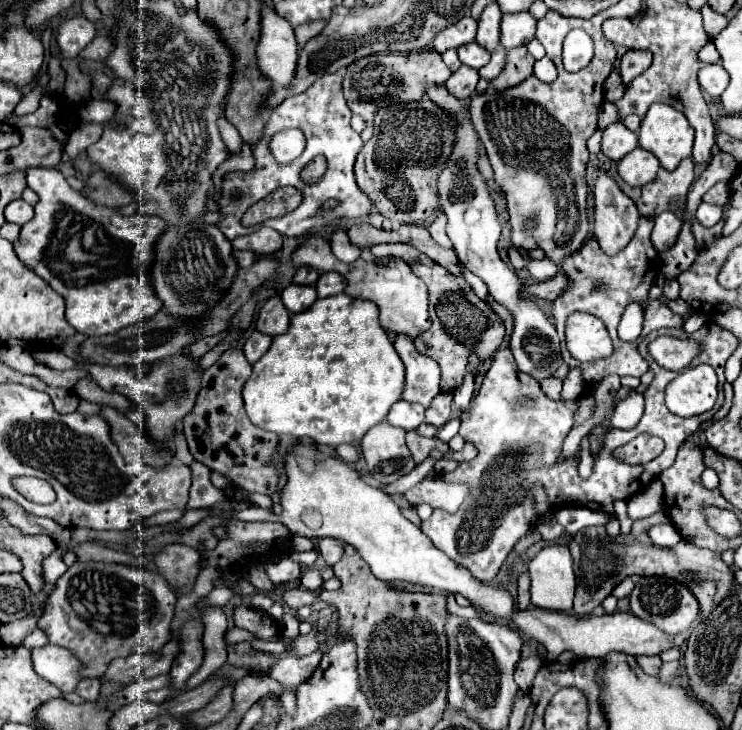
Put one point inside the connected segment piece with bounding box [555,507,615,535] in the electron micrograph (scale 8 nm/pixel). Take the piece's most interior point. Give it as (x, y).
(575, 518)

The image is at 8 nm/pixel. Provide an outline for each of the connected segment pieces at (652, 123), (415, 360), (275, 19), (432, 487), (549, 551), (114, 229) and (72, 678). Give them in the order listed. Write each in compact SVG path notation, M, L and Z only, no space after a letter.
M653 103L645 115L645 119L641 121L641 129L639 129L639 145L647 151L651 151L659 161L661 161L661 167L673 171L679 161L691 157L691 149L693 149L693 137L695 137L695 131L691 129L687 117L673 109L671 105L665 105L665 103Z
M401 333L395 335L393 345L395 345L401 361L405 363L405 369L407 369L407 385L403 391L403 399L413 401L413 403L421 403L427 409L429 403L433 401L433 397L437 393L441 393L439 365L433 359L429 359L427 355L421 355L415 349L413 341L409 337L403 337Z
M265 7L261 17L263 17L261 19L261 35L256 48L259 71L265 77L269 77L275 85L287 87L287 85L291 85L291 81L295 77L295 63L299 59L293 27L283 17L279 17L271 7Z
M435 477L431 481L421 481L413 489L405 493L405 497L411 501L411 505L429 503L433 509L441 507L449 513L455 513L463 499L467 497L469 487L461 483L447 483L441 477Z
M543 547L529 563L531 603L551 611L571 611L575 577L567 547Z
M55 167L27 169L25 175L27 185L37 193L39 201L35 205L35 217L21 227L21 235L15 241L15 253L65 299L69 307L67 321L73 325L73 329L85 337L99 337L117 333L123 327L153 317L163 307L163 303L155 297L153 287L147 281L147 269L153 261L155 243L163 233L163 221L159 217L147 215L123 217L117 209L93 205L79 191L69 187L63 173Z
M49 643L45 647L31 649L31 653L33 653L35 673L39 677L47 679L49 683L53 683L59 691L69 693L81 681L81 677L79 677L81 663L71 651Z

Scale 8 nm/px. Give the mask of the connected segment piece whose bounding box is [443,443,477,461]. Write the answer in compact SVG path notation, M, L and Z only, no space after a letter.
M465 443L461 451L447 451L443 457L445 459L455 459L455 461L471 461L477 455L477 449L471 443Z

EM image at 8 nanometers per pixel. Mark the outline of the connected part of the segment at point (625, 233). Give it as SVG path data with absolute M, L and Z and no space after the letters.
M609 175L597 177L593 193L597 205L595 225L599 247L607 255L615 255L635 235L641 215L635 203L617 187Z

